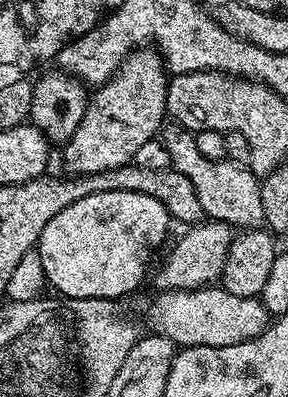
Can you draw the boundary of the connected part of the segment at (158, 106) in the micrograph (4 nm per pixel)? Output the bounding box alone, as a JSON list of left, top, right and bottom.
[63,46,169,176]

